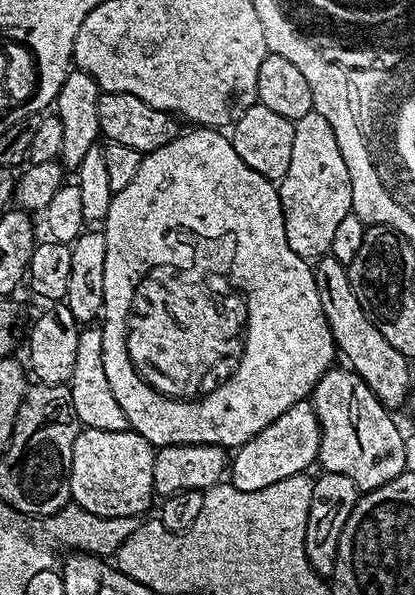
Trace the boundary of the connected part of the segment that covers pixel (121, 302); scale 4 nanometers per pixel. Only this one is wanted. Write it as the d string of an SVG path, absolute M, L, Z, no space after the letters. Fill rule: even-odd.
M193 127L190 130L190 133L182 132L171 143L144 154L141 158L139 171L135 171L135 179L131 179L131 183L127 183L127 187L123 187L123 191L113 194L109 214L103 222L103 232L107 243L107 267L103 271L103 299L105 300L103 322L105 321L105 325L100 326L103 335L103 367L107 370L107 383L111 383L111 391L115 391L115 399L119 399L119 407L123 407L123 415L127 415L129 429L143 435L143 439L147 439L150 445L154 447L162 445L221 445L227 451L233 451L247 444L255 435L259 435L259 431L263 431L263 427L267 427L272 421L279 419L279 415L283 415L283 411L287 411L295 403L306 400L312 394L313 388L317 386L321 376L334 364L335 346L331 331L327 327L327 319L323 315L323 303L319 303L319 291L315 287L315 279L313 278L314 266L306 258L291 251L291 247L287 243L287 231L285 230L278 186L263 175L259 175L259 171L251 171L251 167L247 167L247 163L243 163L243 159L239 159L239 155L235 155L233 142L226 134L225 137L221 134L224 132L213 127Z

